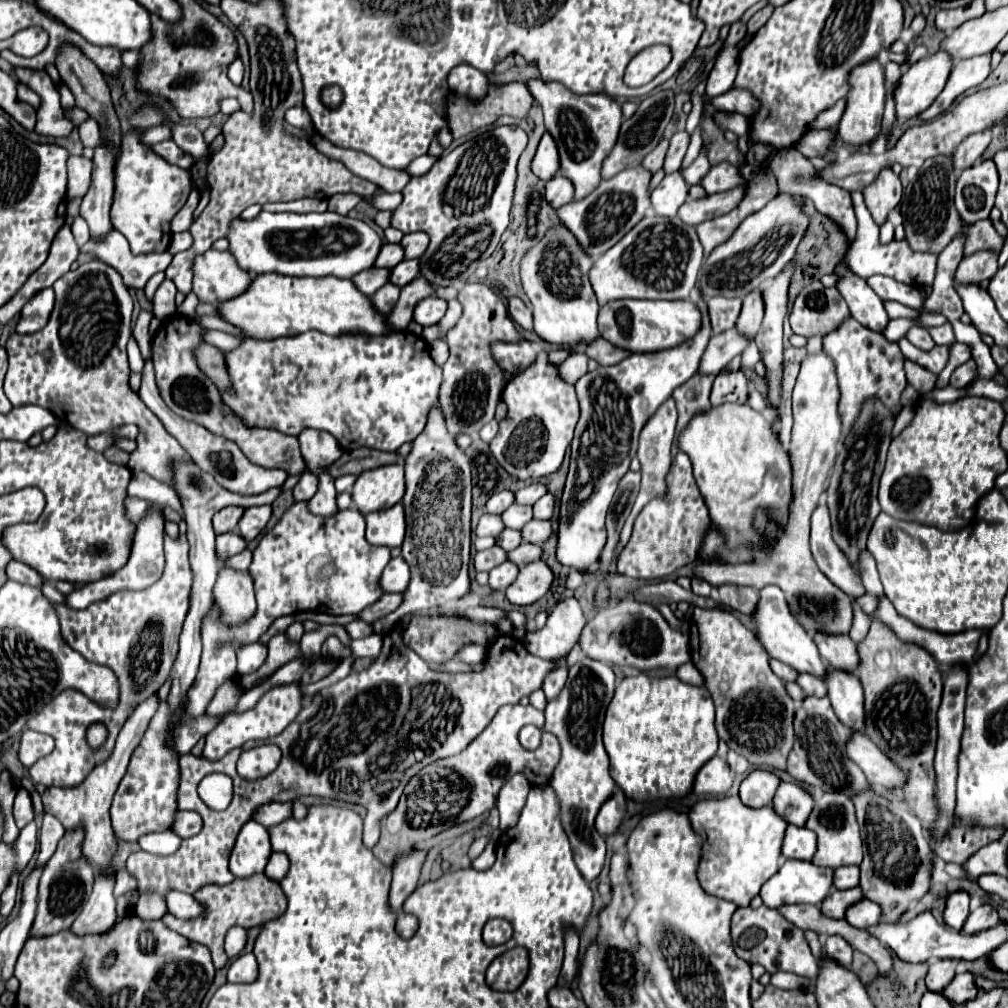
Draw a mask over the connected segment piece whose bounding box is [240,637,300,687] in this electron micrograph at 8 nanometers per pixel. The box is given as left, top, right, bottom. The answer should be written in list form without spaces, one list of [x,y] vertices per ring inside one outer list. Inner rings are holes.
[[[272,637],[270,643],[268,643],[268,657],[266,657],[264,665],[256,673],[240,677],[240,683],[244,687],[250,687],[256,679],[260,679],[264,675],[272,675],[278,667],[282,667],[284,663],[296,659],[298,655],[300,655],[300,647],[298,645],[288,645],[288,641],[284,637]]]

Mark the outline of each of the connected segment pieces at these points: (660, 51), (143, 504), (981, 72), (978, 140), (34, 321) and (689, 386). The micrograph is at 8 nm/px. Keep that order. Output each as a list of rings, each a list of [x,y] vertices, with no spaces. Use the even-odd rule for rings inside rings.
[[[652,45],[644,51],[640,51],[626,67],[624,83],[630,87],[640,87],[650,83],[668,63],[672,55],[670,49],[664,45]]]
[[[128,497],[128,499],[126,499],[128,517],[130,517],[130,521],[134,521],[134,523],[138,523],[138,519],[144,515],[146,507],[148,507],[148,501],[144,501],[144,499],[136,499],[136,497]]]
[[[990,55],[970,57],[970,59],[964,59],[964,61],[956,63],[950,77],[948,77],[948,83],[946,83],[944,91],[936,99],[936,105],[930,105],[918,117],[922,121],[930,121],[930,119],[938,117],[940,113],[944,113],[954,103],[956,97],[960,97],[964,91],[984,83],[984,79],[988,75],[990,75]]]
[[[992,129],[988,131],[982,131],[982,133],[976,133],[972,137],[966,137],[960,147],[956,149],[956,153],[952,155],[952,163],[954,163],[954,169],[956,171],[962,171],[962,169],[968,169],[970,165],[974,165],[976,161],[980,161],[984,149],[988,147],[992,139]]]
[[[44,289],[44,291],[38,291],[22,309],[20,313],[20,321],[18,321],[18,327],[16,327],[16,333],[24,333],[24,335],[30,335],[38,329],[42,329],[46,323],[48,323],[48,317],[50,317],[50,311],[54,307],[54,291],[52,289]]]
[[[692,375],[692,379],[688,379],[688,383],[684,383],[684,387],[678,387],[674,391],[674,401],[678,407],[678,425],[676,425],[676,437],[672,441],[672,459],[678,453],[678,433],[690,423],[690,419],[694,415],[698,415],[700,411],[708,411],[710,409],[710,389],[714,383],[714,375]]]

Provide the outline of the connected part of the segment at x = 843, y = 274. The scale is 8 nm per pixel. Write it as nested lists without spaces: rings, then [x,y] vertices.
[[[842,259],[836,265],[834,275],[838,277],[836,289],[848,303],[852,317],[858,323],[862,323],[864,327],[880,333],[888,323],[888,315],[884,311],[882,299],[868,287],[868,283],[864,279],[860,279],[858,275],[852,275],[852,271],[848,271],[846,259]]]

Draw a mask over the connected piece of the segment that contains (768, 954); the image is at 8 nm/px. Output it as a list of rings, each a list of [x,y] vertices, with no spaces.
[[[764,905],[758,909],[740,907],[732,915],[732,943],[740,959],[744,959],[750,965],[760,963],[768,973],[790,971],[808,979],[814,979],[818,973],[818,961],[804,939],[804,931],[788,923],[776,909]]]

